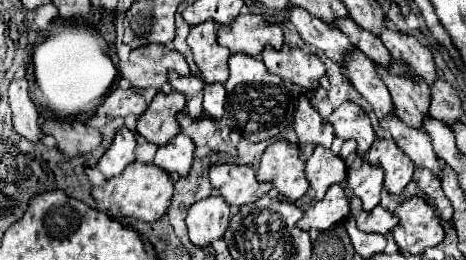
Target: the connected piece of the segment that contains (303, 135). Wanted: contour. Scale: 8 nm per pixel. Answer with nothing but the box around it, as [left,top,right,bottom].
[294,94,334,158]

